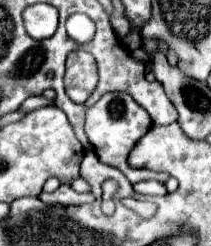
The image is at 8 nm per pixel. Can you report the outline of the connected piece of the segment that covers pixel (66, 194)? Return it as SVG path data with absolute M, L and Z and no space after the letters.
M62 184L56 192L48 194L42 192L40 200L46 204L62 204L62 206L72 206L72 204L84 204L84 202L92 202L92 194L78 194L74 192L70 186Z

